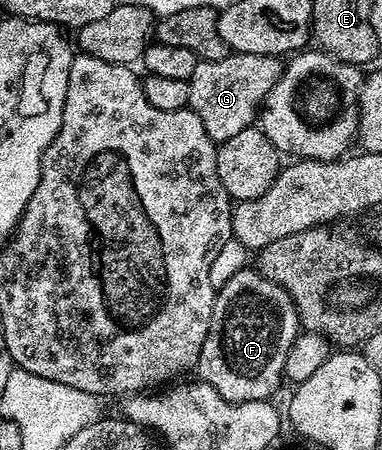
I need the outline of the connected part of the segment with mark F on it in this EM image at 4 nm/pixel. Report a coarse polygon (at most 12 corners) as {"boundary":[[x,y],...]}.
{"boundary":[[244,268],[218,287],[198,377],[230,402],[284,385],[289,291]]}

